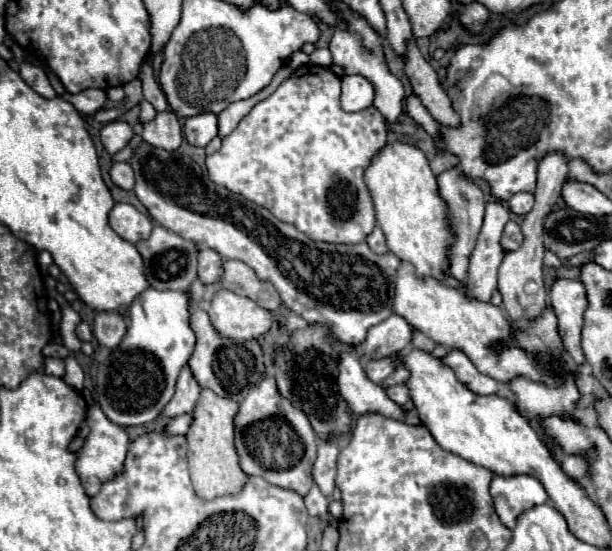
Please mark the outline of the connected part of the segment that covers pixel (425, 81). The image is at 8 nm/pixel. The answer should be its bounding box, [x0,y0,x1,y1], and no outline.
[404,44,460,128]

